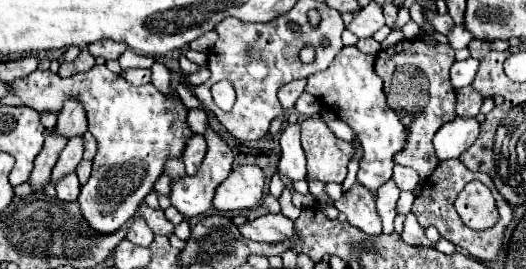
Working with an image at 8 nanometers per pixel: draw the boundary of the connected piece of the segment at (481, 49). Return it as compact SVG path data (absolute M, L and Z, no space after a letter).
M472 39L468 49L470 49L470 55L474 59L482 59L488 51L506 51L510 45L508 41L478 41L478 39Z

